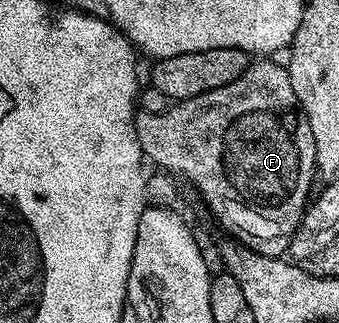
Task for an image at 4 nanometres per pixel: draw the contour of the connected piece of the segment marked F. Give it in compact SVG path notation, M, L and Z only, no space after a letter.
M259 59L256 61L259 62L256 65L255 62L248 64L246 71L241 75L237 75L237 79L233 79L233 83L225 83L225 87L217 87L196 97L168 104L167 109L160 113L136 112L135 130L137 131L137 143L141 143L143 148L144 158L150 164L151 161L155 164L152 166L158 167L176 178L182 179L184 177L203 196L203 201L211 208L212 215L231 232L228 234L232 238L243 243L250 243L259 251L279 251L282 245L284 248L284 239L289 239L295 234L295 229L299 226L299 221L303 217L303 211L312 196L311 180L317 177L315 144L313 143L313 133L309 131L309 123L303 118L303 110L299 108L299 100L293 91L293 83L289 79L286 68L280 62L278 65L275 59Z

